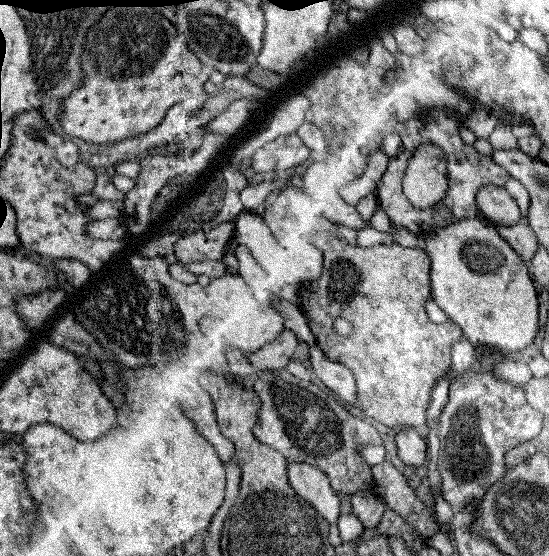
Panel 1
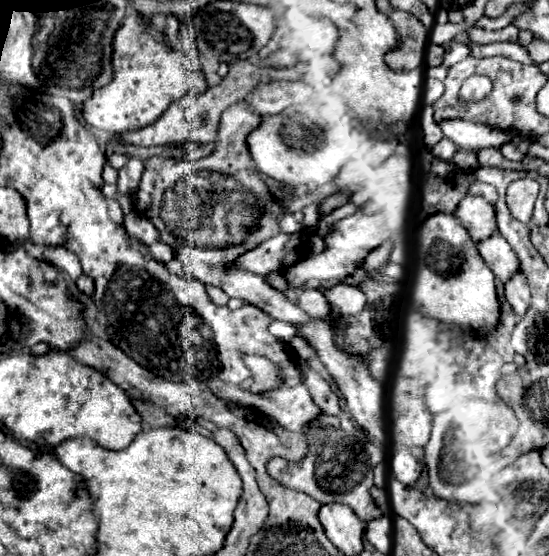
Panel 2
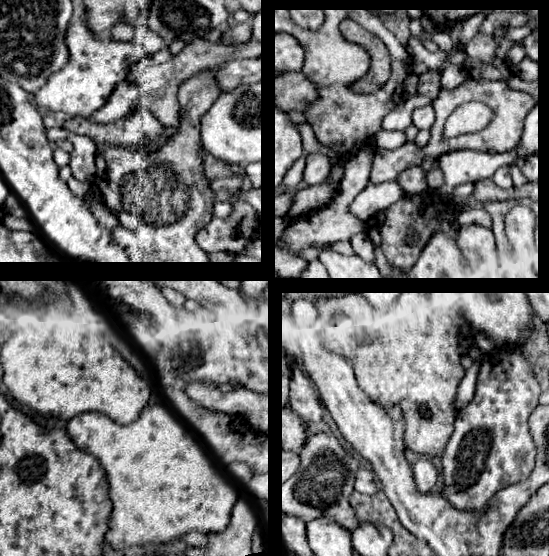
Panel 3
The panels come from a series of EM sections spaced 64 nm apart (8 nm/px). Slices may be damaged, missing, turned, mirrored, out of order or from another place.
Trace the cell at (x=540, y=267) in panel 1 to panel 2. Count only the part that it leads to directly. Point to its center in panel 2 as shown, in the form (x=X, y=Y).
(x=518, y=291)

